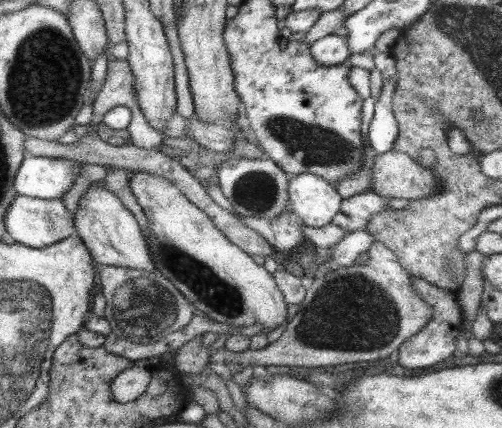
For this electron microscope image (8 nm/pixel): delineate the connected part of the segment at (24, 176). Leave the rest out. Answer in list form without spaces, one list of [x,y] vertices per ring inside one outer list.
[[[25,154],[25,161],[18,170],[16,189],[18,194],[34,199],[60,199],[74,182],[72,160]]]

